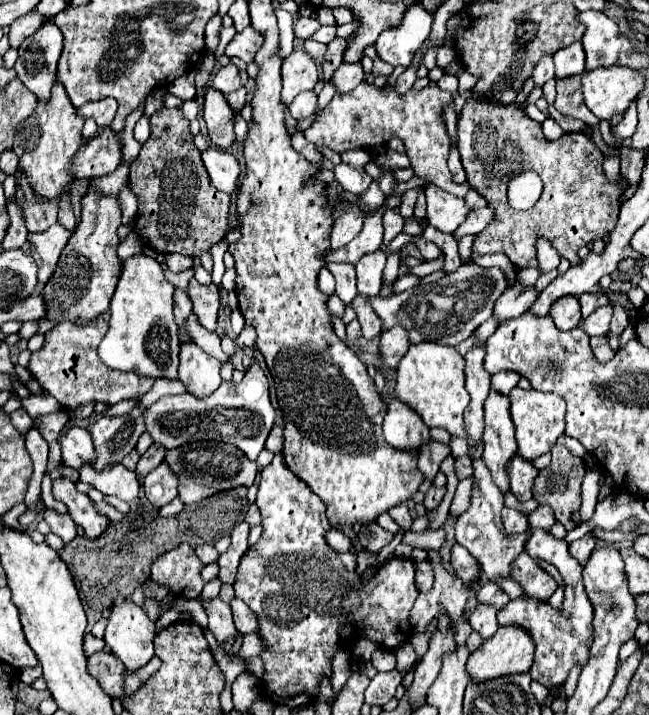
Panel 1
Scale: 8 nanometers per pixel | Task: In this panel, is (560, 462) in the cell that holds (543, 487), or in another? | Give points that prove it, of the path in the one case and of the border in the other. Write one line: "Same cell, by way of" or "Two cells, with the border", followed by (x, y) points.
Same cell, by way of (558, 477)

